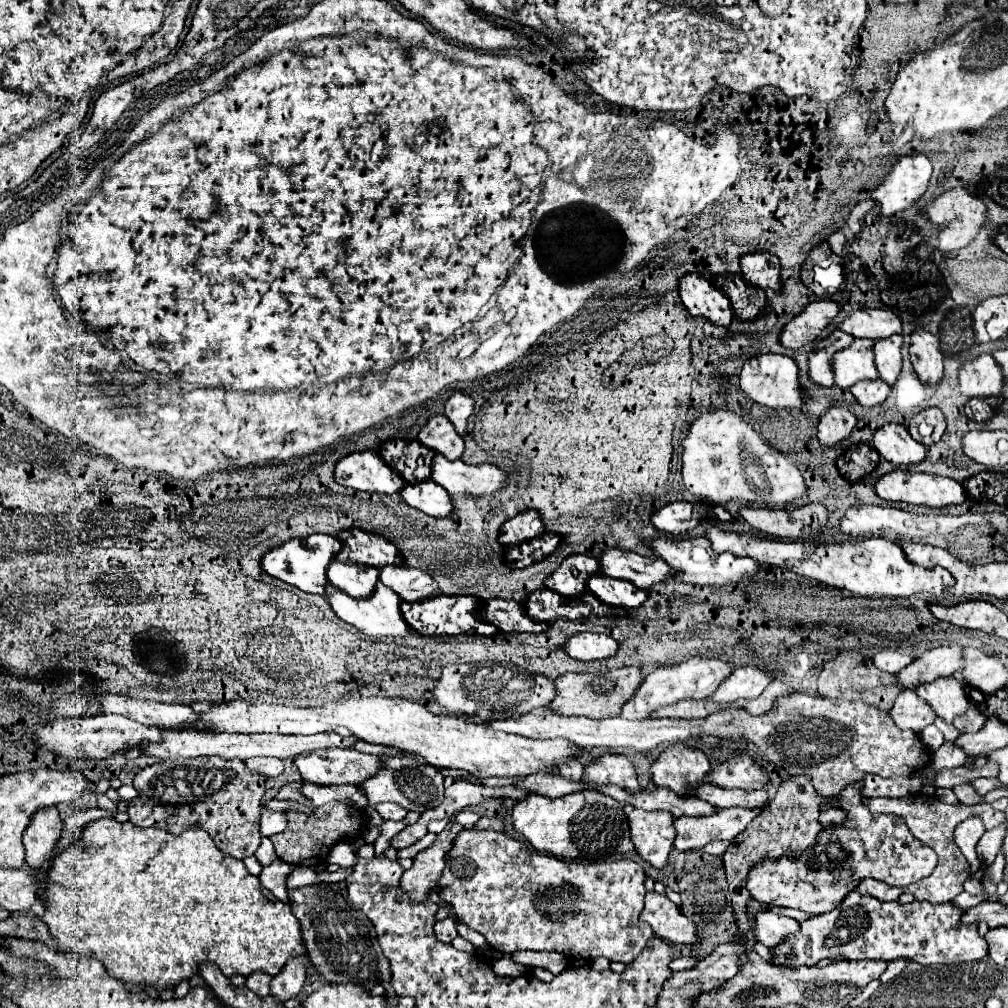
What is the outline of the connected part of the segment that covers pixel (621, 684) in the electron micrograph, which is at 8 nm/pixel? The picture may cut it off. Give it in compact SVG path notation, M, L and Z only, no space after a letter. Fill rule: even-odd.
M627 666L619 670L599 672L599 674L577 674L567 672L555 680L557 696L551 702L551 708L557 714L565 716L587 716L593 720L603 720L605 716L619 716L625 702L635 694L643 682L643 672L639 666Z

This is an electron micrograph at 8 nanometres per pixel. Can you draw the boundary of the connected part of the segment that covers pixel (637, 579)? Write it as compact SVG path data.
M619 548L603 550L599 558L599 566L601 566L601 574L629 580L637 588L645 588L645 590L671 576L671 568L667 568L663 560L645 558L635 552L625 552Z

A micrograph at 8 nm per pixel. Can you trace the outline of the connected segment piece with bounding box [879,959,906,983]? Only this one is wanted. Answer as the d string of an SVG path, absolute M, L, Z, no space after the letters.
M903 959L897 960L896 963L894 963L894 961L888 962L887 970L883 972L879 980L881 981L881 983L888 983L896 979L902 973L905 966L906 963L904 963Z

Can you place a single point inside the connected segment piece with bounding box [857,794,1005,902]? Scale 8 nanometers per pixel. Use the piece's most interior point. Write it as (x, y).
(932, 822)

